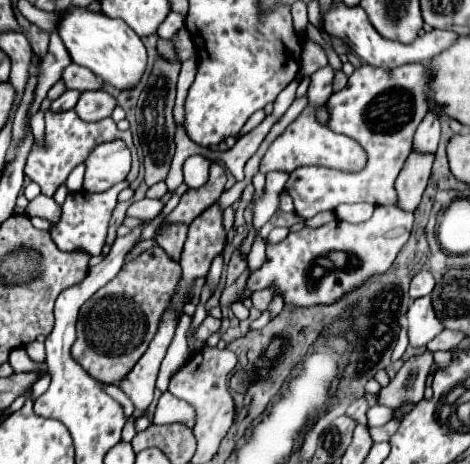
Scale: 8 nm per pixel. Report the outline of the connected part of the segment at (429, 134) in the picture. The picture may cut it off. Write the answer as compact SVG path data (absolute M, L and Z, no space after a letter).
M436 106L436 110L428 112L422 124L418 126L414 136L414 148L418 152L436 152L440 142L440 114L442 114L442 108Z

